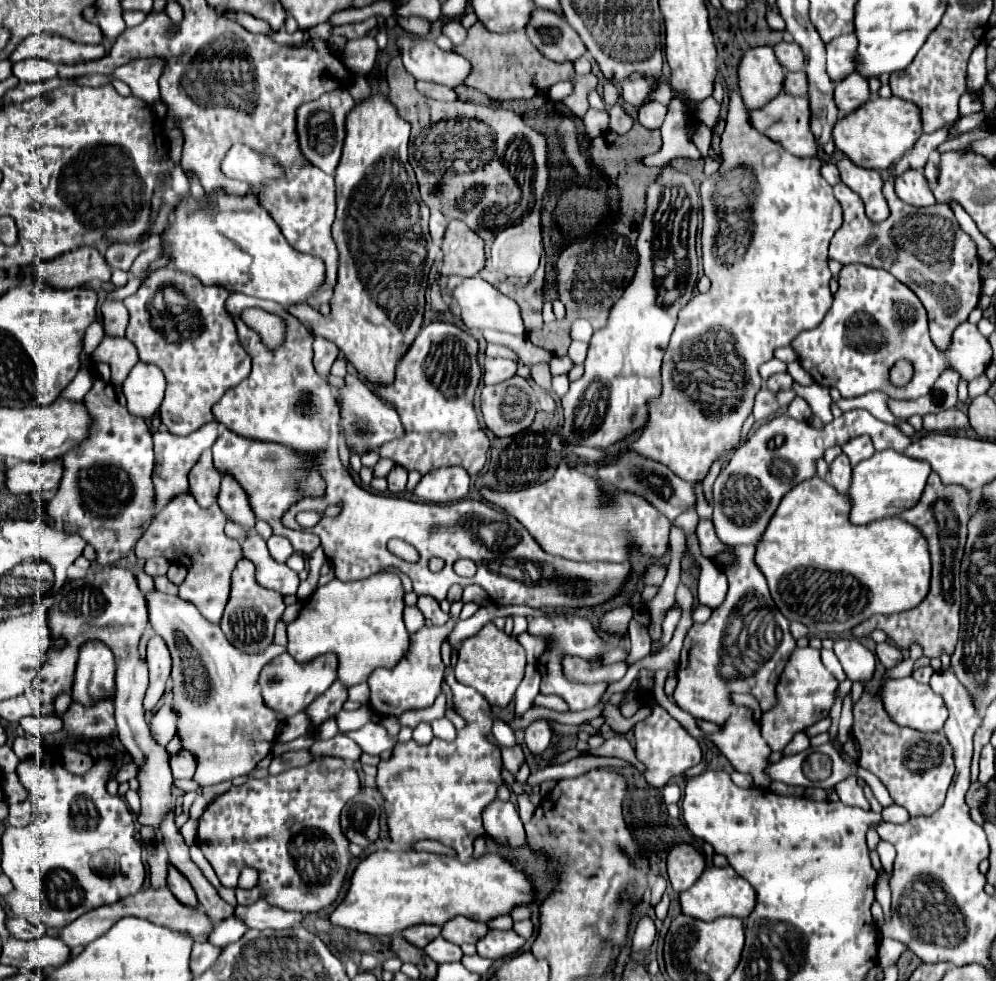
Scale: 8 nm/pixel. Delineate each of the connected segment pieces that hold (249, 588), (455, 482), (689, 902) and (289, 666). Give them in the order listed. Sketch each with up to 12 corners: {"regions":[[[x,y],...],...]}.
{"regions":[[[241,559],[221,619],[243,653],[273,643],[285,611],[283,595],[255,581]],[[459,467],[423,475],[413,495],[427,503],[453,503],[469,493]],[[709,867],[679,893],[683,913],[747,919],[755,889],[727,867]],[[289,653],[259,675],[265,705],[289,719],[337,679],[335,653]]]}

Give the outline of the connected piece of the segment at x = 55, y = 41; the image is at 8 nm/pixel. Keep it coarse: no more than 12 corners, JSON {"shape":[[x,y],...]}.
{"shape":[[53,33],[31,35],[9,59],[39,57],[75,65],[97,61],[103,45],[79,45]]}

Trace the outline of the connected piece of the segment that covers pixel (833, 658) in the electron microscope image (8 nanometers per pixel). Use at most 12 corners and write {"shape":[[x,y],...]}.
{"shape":[[821,648],[822,663],[840,683],[846,675],[834,651]]}

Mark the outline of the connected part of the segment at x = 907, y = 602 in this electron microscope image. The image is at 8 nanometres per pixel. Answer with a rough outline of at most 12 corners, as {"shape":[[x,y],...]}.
{"shape":[[819,477],[783,497],[755,555],[789,621],[831,639],[917,607],[927,541],[851,525]]}

